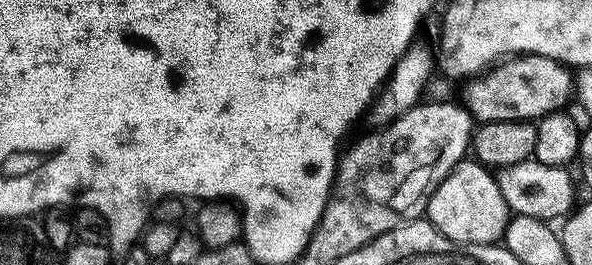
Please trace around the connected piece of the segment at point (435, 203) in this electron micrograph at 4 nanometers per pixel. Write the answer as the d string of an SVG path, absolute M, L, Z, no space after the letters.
M475 160L459 162L438 184L430 196L427 221L434 229L455 242L471 246L490 246L499 243L508 227L510 211L500 191L497 175Z

